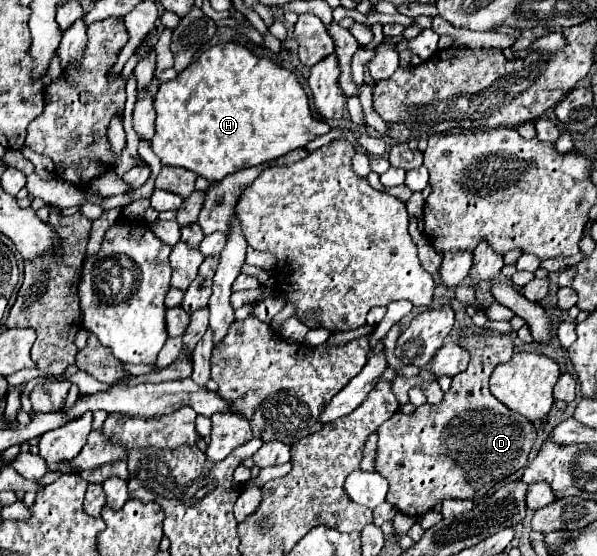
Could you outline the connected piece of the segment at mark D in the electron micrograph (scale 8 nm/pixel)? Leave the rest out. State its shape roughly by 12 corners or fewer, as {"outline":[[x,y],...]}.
{"outline":[[466,337],[438,405],[378,433],[386,501],[422,517],[526,467],[526,417],[488,389],[506,337]]}

